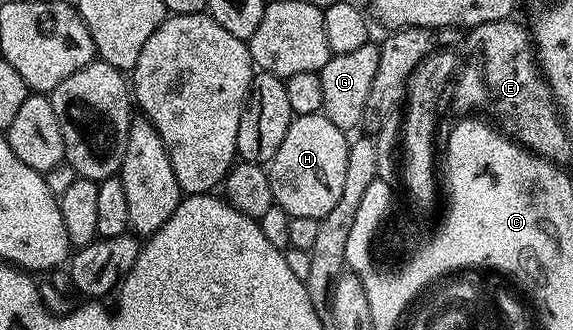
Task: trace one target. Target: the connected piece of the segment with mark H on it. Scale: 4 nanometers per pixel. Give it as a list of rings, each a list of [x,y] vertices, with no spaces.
[[[323,112],[293,116],[286,131],[286,139],[282,139],[282,147],[278,147],[278,151],[266,165],[272,200],[284,208],[289,217],[325,217],[338,203],[338,199],[342,199],[350,144],[349,138],[344,137],[347,137],[345,130],[334,127],[334,123],[330,123],[330,119]]]

